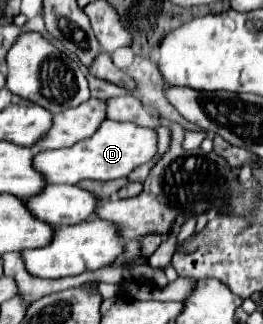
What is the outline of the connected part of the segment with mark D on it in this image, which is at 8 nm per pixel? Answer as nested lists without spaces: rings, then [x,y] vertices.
[[[105,120],[91,138],[85,138],[69,148],[45,150],[35,154],[33,166],[47,184],[79,184],[81,180],[115,180],[127,176],[133,168],[151,160],[157,152],[157,134],[151,128],[141,128],[127,122]]]

